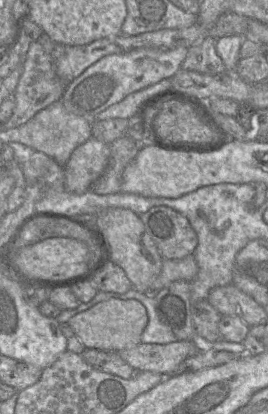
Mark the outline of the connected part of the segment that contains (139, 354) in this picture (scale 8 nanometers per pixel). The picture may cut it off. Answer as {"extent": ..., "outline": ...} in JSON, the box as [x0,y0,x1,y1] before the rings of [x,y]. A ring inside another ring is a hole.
{"extent":[118,340,199,377],"outline":[[[179,340],[169,344],[138,344],[118,352],[135,370],[151,371],[164,377],[172,375],[188,357],[199,351],[194,340]]]}

